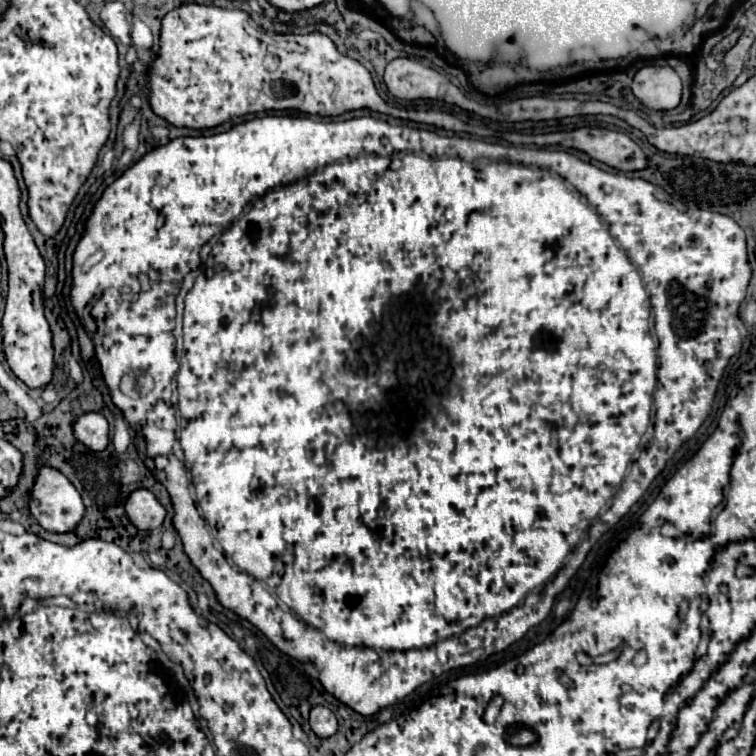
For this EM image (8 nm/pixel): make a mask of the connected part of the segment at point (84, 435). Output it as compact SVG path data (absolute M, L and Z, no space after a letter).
M84 413L74 421L74 437L92 451L106 449L108 429L108 421L100 413Z

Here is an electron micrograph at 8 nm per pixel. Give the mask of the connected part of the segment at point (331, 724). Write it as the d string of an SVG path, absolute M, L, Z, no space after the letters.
M318 705L310 711L310 727L318 737L330 737L336 733L338 723L336 723L334 713L328 707Z

